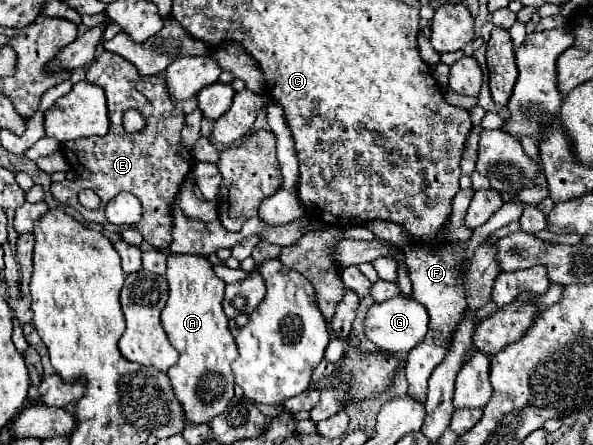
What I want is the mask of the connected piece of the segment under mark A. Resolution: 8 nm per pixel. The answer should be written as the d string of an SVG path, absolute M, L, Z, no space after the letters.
M167 254L165 280L169 284L169 298L161 312L161 324L171 346L179 352L179 360L167 376L183 404L187 422L211 422L233 398L231 362L237 358L237 346L223 312L227 284L215 274L209 258L201 254Z

